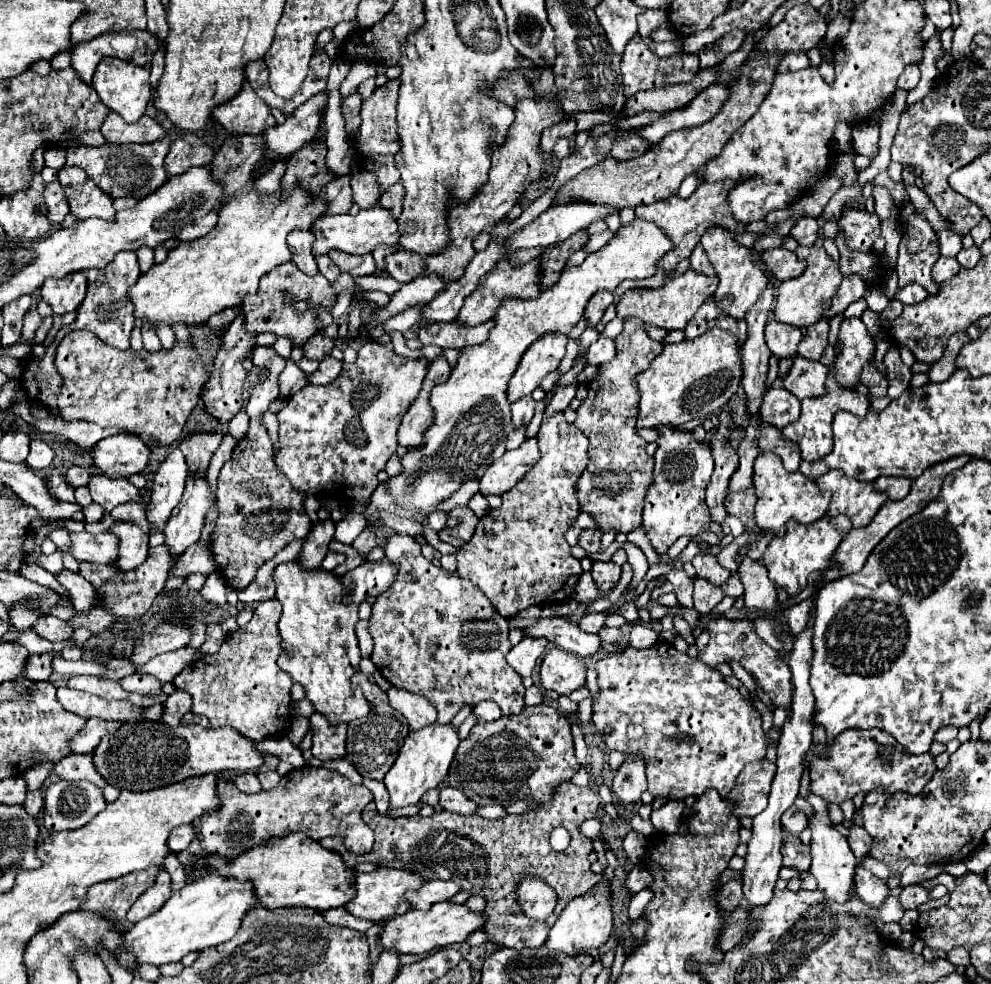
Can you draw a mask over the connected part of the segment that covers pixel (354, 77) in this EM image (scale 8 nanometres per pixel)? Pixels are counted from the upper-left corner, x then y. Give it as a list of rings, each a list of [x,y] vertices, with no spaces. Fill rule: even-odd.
[[[356,61],[352,64],[345,80],[341,83],[340,94],[341,97],[348,96],[357,92],[358,87],[365,80],[375,77],[377,75],[376,65],[371,63],[365,63],[365,61]]]

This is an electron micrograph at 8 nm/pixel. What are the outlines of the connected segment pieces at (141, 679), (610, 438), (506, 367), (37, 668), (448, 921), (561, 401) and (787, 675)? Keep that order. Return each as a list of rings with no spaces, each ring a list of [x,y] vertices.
[[[131,674],[123,680],[119,680],[119,684],[127,690],[127,692],[137,692],[141,696],[157,696],[161,692],[161,682],[155,676],[149,674]]]
[[[637,318],[625,322],[623,332],[615,338],[617,354],[613,360],[599,366],[599,374],[585,384],[587,398],[581,400],[575,426],[589,438],[589,464],[579,476],[577,498],[581,512],[595,518],[597,528],[585,528],[577,544],[587,552],[599,552],[601,534],[615,530],[629,534],[641,526],[643,500],[653,484],[653,458],[645,452],[647,442],[637,434],[635,410],[639,394],[635,390],[635,374],[643,372],[649,362],[661,354],[663,344],[649,338],[645,324]]]
[[[635,218],[629,226],[619,228],[605,248],[589,254],[581,266],[567,266],[557,284],[541,292],[539,298],[503,300],[493,314],[495,326],[489,330],[489,338],[483,344],[461,348],[449,378],[433,386],[429,396],[435,412],[433,424],[423,432],[423,444],[419,448],[407,448],[407,454],[401,458],[403,472],[377,484],[373,490],[369,506],[365,508],[365,528],[373,532],[383,530],[383,512],[423,522],[441,502],[457,492],[463,482],[481,478],[481,474],[503,456],[507,436],[515,430],[511,420],[511,402],[507,400],[507,386],[523,352],[541,334],[567,334],[581,318],[595,290],[607,288],[613,292],[625,278],[643,280],[653,276],[657,272],[657,260],[671,248],[671,240],[653,222]]]
[[[59,642],[59,650],[53,650],[51,654],[37,656],[37,660],[31,658],[31,662],[29,662],[27,668],[25,668],[25,676],[31,678],[31,680],[49,680],[49,676],[53,674],[53,670],[51,670],[51,658],[53,658],[55,652],[61,652],[63,646],[65,646],[65,644]]]
[[[437,902],[431,906],[431,910],[407,910],[405,914],[397,914],[391,918],[385,918],[381,926],[381,934],[377,936],[377,942],[383,950],[395,950],[397,954],[427,954],[435,948],[445,948],[457,942],[463,942],[469,932],[479,930],[483,926],[483,914],[471,912],[465,906],[451,904],[451,902]]]
[[[567,386],[567,388],[559,388],[557,392],[555,392],[555,396],[551,398],[551,402],[547,404],[547,408],[545,408],[545,414],[543,414],[543,420],[549,420],[549,418],[553,418],[555,414],[559,414],[561,410],[565,410],[567,406],[569,406],[569,402],[575,398],[575,386]]]
[[[727,616],[711,618],[707,620],[707,632],[709,632],[709,642],[703,650],[699,650],[699,660],[705,662],[707,666],[719,666],[719,664],[729,664],[731,660],[739,662],[747,672],[751,672],[757,680],[757,684],[769,694],[771,702],[775,708],[789,710],[793,702],[793,682],[791,682],[791,670],[787,662],[777,656],[777,652],[767,646],[757,634],[755,634],[755,622],[753,620],[731,620]]]

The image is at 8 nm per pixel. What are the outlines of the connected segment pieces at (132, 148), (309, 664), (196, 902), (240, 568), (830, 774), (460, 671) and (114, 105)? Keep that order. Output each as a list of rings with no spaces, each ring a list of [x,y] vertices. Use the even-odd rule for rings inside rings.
[[[163,138],[153,144],[103,144],[103,146],[69,146],[67,148],[67,166],[77,166],[87,172],[87,176],[107,194],[113,198],[117,196],[133,196],[133,198],[143,198],[151,194],[151,190],[157,190],[165,180],[167,172],[163,168],[163,158],[169,150],[169,138]]]
[[[285,562],[279,564],[273,572],[275,584],[277,584],[277,594],[275,598],[283,604],[283,614],[279,620],[279,634],[281,634],[281,646],[283,652],[279,656],[279,668],[291,676],[293,682],[299,682],[305,690],[305,698],[313,704],[315,712],[321,712],[331,726],[339,724],[349,724],[357,718],[363,718],[371,712],[369,700],[363,696],[363,690],[351,682],[351,676],[359,668],[359,642],[355,636],[355,624],[359,622],[357,608],[355,606],[343,606],[341,594],[343,594],[343,584],[341,578],[333,572],[327,570],[309,570],[303,572],[295,562]]]
[[[205,874],[199,880],[187,882],[185,888],[173,892],[161,910],[133,924],[131,930],[123,932],[121,948],[135,956],[137,964],[161,966],[167,962],[179,962],[185,954],[211,948],[227,942],[235,936],[241,918],[257,904],[251,884],[223,878],[217,874]]]
[[[259,346],[253,351],[253,364],[258,367],[265,366],[269,369],[269,378],[265,382],[259,382],[251,398],[245,406],[245,412],[249,414],[249,430],[247,434],[237,442],[231,460],[225,462],[221,468],[219,480],[217,480],[217,508],[219,518],[215,522],[213,530],[213,544],[211,552],[217,564],[217,572],[221,578],[225,578],[227,586],[233,590],[245,590],[251,580],[255,578],[257,570],[271,560],[277,552],[281,552],[289,542],[299,540],[299,536],[293,536],[297,530],[299,534],[309,530],[309,516],[303,510],[303,494],[299,494],[283,474],[275,470],[275,462],[271,458],[273,442],[261,424],[261,414],[267,412],[271,400],[279,396],[277,378],[285,368],[285,360],[271,347]],[[307,516],[307,524],[301,522],[301,518]]]
[[[814,725],[812,743],[815,750],[823,750],[827,758],[809,756],[809,772],[811,772],[811,792],[815,796],[821,796],[827,802],[841,804],[847,798],[853,798],[859,792],[871,792],[877,788],[887,790],[887,794],[893,792],[909,792],[919,794],[923,786],[931,780],[935,774],[935,760],[927,754],[907,754],[907,750],[889,734],[883,730],[845,730],[841,732],[831,744],[827,744],[826,732],[823,727]]]
[[[393,534],[387,540],[385,554],[395,564],[397,576],[395,582],[383,594],[377,596],[369,620],[369,630],[375,642],[371,660],[381,670],[381,674],[395,688],[427,696],[439,712],[439,724],[449,724],[451,718],[465,704],[477,704],[481,700],[493,700],[505,716],[519,714],[519,710],[523,710],[525,706],[523,704],[525,688],[521,684],[519,674],[515,674],[515,670],[505,662],[505,654],[511,650],[511,644],[507,640],[509,634],[507,618],[503,618],[491,606],[491,602],[485,598],[483,592],[471,592],[479,588],[475,588],[469,580],[459,578],[455,572],[451,574],[443,568],[433,566],[421,554],[421,544],[415,538]]]
[[[103,58],[95,68],[93,90],[97,92],[99,100],[113,112],[117,112],[125,122],[135,122],[145,114],[145,106],[151,100],[151,86],[149,86],[149,72],[143,66],[133,62],[125,62],[121,58]]]

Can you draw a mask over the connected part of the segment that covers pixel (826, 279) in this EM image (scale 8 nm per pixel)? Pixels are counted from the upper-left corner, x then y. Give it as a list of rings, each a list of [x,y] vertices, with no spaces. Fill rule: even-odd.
[[[799,246],[795,250],[795,254],[797,254],[797,258],[803,258],[807,262],[807,268],[799,278],[791,278],[791,280],[781,282],[781,286],[777,290],[773,318],[777,322],[783,322],[783,324],[807,328],[807,326],[819,322],[823,318],[823,312],[827,310],[827,306],[831,306],[831,298],[837,294],[843,274],[839,270],[839,264],[835,264],[827,256],[823,246],[811,246],[811,248]]]

